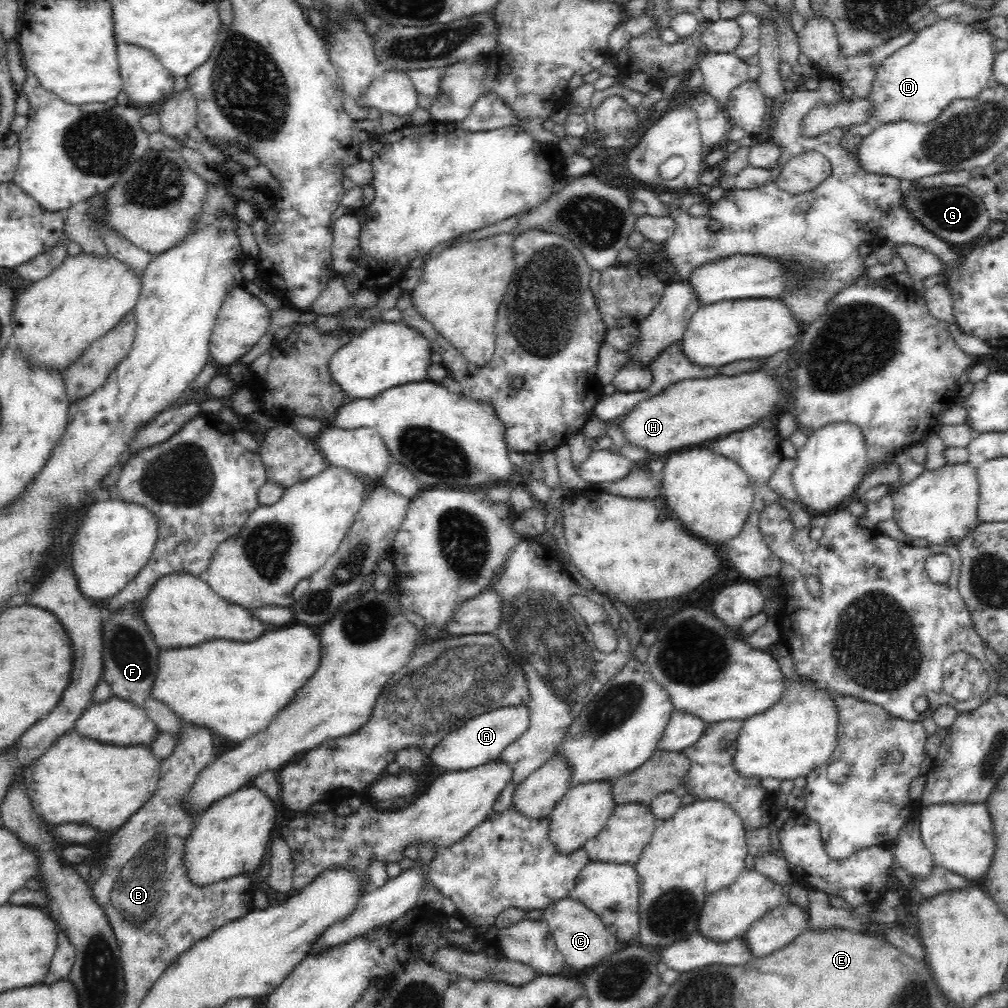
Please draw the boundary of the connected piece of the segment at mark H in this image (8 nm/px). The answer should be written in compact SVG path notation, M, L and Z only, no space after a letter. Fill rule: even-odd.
M764 368L736 376L675 382L660 394L637 403L636 408L621 417L619 428L627 443L660 457L748 428L772 414L782 398L782 377L772 377L768 371Z

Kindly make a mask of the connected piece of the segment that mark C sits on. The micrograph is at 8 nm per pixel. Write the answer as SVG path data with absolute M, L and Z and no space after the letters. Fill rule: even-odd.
M566 897L553 902L544 909L542 918L547 920L550 934L564 956L565 964L572 968L582 970L594 966L604 956L618 950L618 939L606 928L602 919L576 899Z

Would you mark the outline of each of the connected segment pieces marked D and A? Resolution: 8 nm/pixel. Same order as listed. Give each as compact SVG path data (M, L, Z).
M940 19L921 28L912 42L887 56L876 69L877 74L872 91L866 98L871 102L870 123L877 126L908 120L915 124L928 124L934 118L938 118L950 102L976 98L976 95L988 87L988 81L993 76L995 53L992 42L994 40L994 35L985 25L976 29L972 23L960 23L956 19Z
M528 705L502 707L475 716L445 736L429 753L430 760L446 771L463 771L499 758L502 751L518 740L528 728Z

